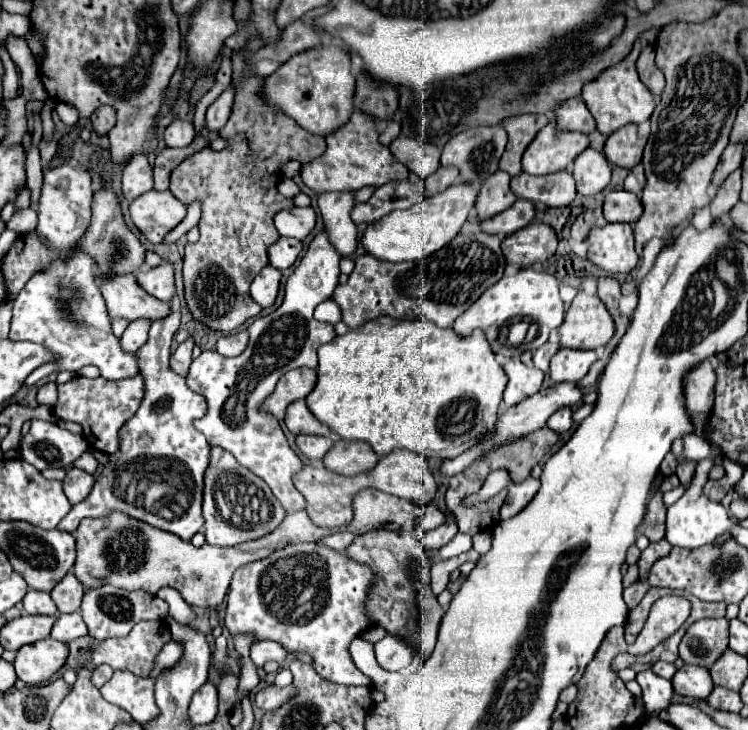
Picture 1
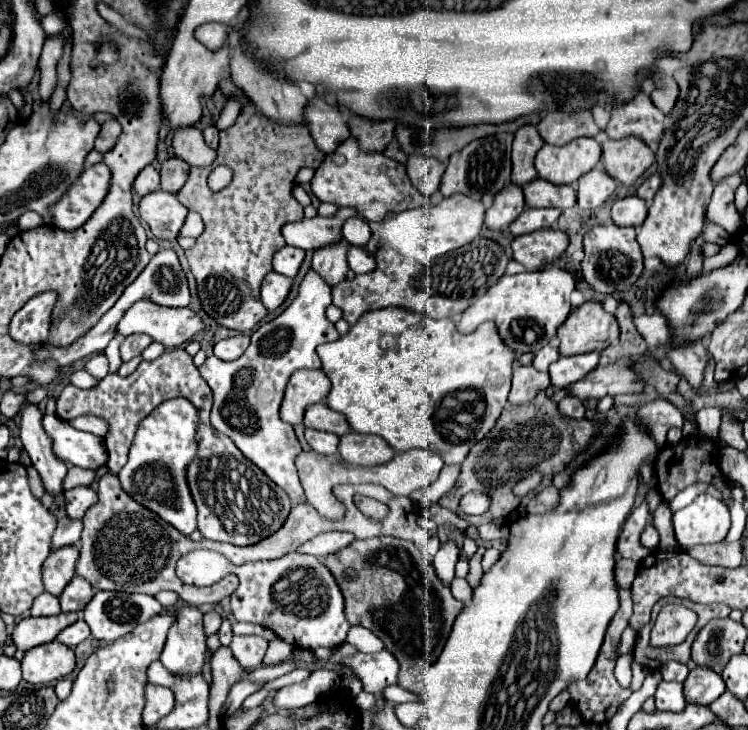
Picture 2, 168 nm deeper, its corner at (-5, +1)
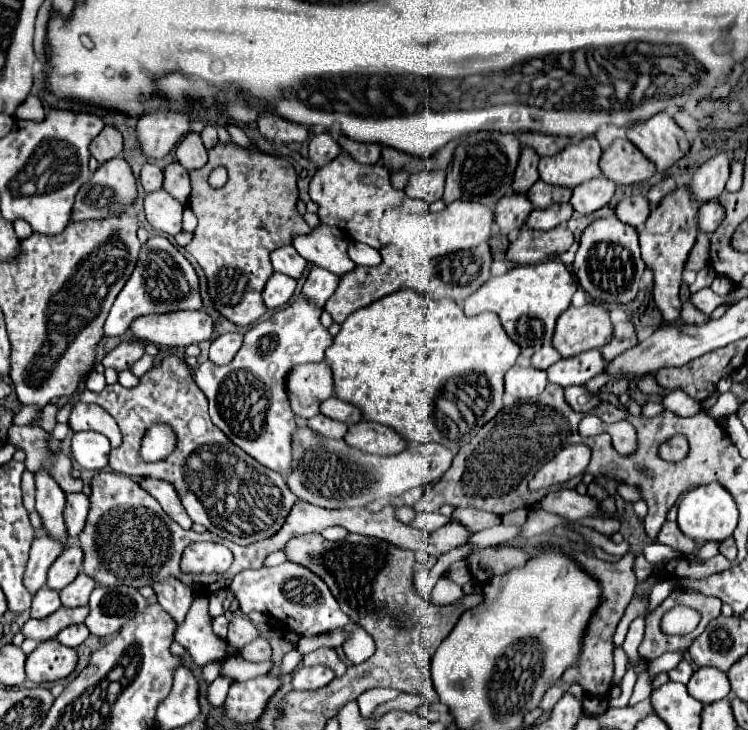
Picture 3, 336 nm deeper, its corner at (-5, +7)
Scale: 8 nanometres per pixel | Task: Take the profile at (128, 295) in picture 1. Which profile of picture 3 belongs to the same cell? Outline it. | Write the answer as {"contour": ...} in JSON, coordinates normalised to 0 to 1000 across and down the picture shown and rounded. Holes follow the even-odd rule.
{"contour":[[[242,425],[234,430],[202,430],[180,436],[175,449],[180,463],[223,477],[247,477],[279,466],[285,458],[285,438],[271,425]]]}

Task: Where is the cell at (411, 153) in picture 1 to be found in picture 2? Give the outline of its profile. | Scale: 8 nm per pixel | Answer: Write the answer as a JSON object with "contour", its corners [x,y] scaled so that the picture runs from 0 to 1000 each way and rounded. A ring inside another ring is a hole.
{"contour":[[[547,214],[544,219],[544,241],[549,244],[549,252],[555,252],[555,258],[571,271],[576,271],[587,260],[592,236],[595,227],[587,225],[587,219],[568,214]]]}

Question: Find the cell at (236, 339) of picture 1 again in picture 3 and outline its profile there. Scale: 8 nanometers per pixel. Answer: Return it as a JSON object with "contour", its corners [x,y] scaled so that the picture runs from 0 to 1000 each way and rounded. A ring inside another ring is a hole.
{"contour":[[[320,455],[295,458],[290,466],[285,466],[282,479],[279,479],[279,490],[293,501],[306,499],[314,490],[314,485],[320,482],[322,471],[325,471],[325,458],[320,458]]]}

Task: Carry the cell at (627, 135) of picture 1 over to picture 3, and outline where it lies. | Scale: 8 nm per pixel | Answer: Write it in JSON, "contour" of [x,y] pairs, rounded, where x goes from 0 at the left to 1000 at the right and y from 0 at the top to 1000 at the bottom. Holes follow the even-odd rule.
{"contour":[[[836,189],[822,192],[811,205],[806,205],[801,227],[806,238],[825,252],[852,252],[876,238],[876,225]]]}

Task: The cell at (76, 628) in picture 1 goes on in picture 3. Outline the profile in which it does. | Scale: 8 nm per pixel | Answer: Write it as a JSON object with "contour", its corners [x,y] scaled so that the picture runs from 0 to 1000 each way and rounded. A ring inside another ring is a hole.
{"contour":[[[100,855],[100,858],[92,858],[92,860],[84,860],[79,868],[76,868],[76,877],[87,885],[95,885],[95,888],[103,888],[114,874],[119,871],[119,863],[114,855]]]}

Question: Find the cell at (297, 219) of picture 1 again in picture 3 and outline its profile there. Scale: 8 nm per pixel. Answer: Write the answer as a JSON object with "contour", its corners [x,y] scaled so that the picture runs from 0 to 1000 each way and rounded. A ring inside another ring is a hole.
{"contour":[[[426,307],[416,312],[416,321],[397,321],[392,326],[392,340],[416,362],[432,364],[451,378],[459,378],[475,367],[475,362],[464,351],[467,329],[464,323],[437,307]]]}

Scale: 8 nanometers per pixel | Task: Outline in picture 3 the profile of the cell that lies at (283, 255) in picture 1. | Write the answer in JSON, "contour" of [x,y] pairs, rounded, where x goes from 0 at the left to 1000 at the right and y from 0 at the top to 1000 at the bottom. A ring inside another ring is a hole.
{"contour":[[[376,337],[376,340],[365,342],[362,359],[370,373],[378,373],[394,384],[405,375],[405,370],[410,364],[410,356],[405,356],[405,351],[400,351],[392,337]]]}

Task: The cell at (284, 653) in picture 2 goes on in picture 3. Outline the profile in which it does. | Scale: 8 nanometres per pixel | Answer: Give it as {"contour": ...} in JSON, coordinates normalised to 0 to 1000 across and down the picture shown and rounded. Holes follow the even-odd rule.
{"contour":[[[344,874],[338,885],[330,885],[330,890],[325,890],[325,901],[338,904],[338,907],[360,904],[362,901],[362,882],[354,874]]]}

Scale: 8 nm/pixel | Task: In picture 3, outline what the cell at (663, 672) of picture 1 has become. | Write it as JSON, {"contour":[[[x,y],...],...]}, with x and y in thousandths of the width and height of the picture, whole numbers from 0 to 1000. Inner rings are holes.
{"contour":[[[913,901],[913,904],[905,910],[905,915],[894,918],[892,923],[894,923],[894,932],[900,932],[900,934],[910,934],[910,937],[918,937],[921,929],[924,929],[924,923],[926,923],[926,915],[924,915],[924,910]]]}

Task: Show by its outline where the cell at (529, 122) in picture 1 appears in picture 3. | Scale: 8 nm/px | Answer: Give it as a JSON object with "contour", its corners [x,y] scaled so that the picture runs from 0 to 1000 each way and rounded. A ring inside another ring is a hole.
{"contour":[[[699,200],[694,227],[691,227],[689,244],[686,244],[689,263],[705,263],[721,247],[718,222],[721,222],[721,211],[715,211],[715,205],[705,205],[705,200]]]}

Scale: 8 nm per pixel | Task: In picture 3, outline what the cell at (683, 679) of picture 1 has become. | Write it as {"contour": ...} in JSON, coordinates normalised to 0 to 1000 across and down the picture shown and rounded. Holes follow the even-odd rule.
{"contour":[[[945,912],[945,915],[932,915],[926,921],[924,932],[918,934],[918,945],[937,964],[951,964],[967,959],[977,948],[977,940],[969,921]]]}

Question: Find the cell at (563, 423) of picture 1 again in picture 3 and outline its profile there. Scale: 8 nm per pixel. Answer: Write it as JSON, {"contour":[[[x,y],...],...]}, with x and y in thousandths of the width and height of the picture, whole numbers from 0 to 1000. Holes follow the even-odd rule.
{"contour":[[[758,529],[755,548],[769,564],[779,564],[779,567],[787,567],[801,553],[798,542],[787,540],[779,529]]]}

